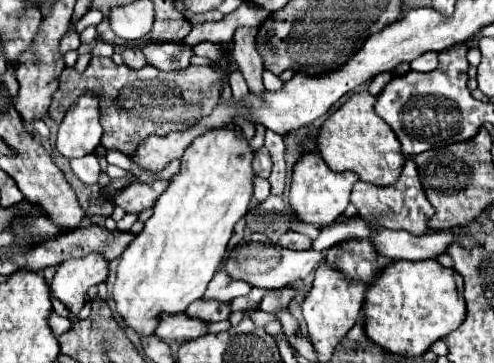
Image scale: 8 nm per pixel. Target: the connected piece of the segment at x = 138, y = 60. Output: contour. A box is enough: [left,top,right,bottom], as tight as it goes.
[122,48,146,70]

